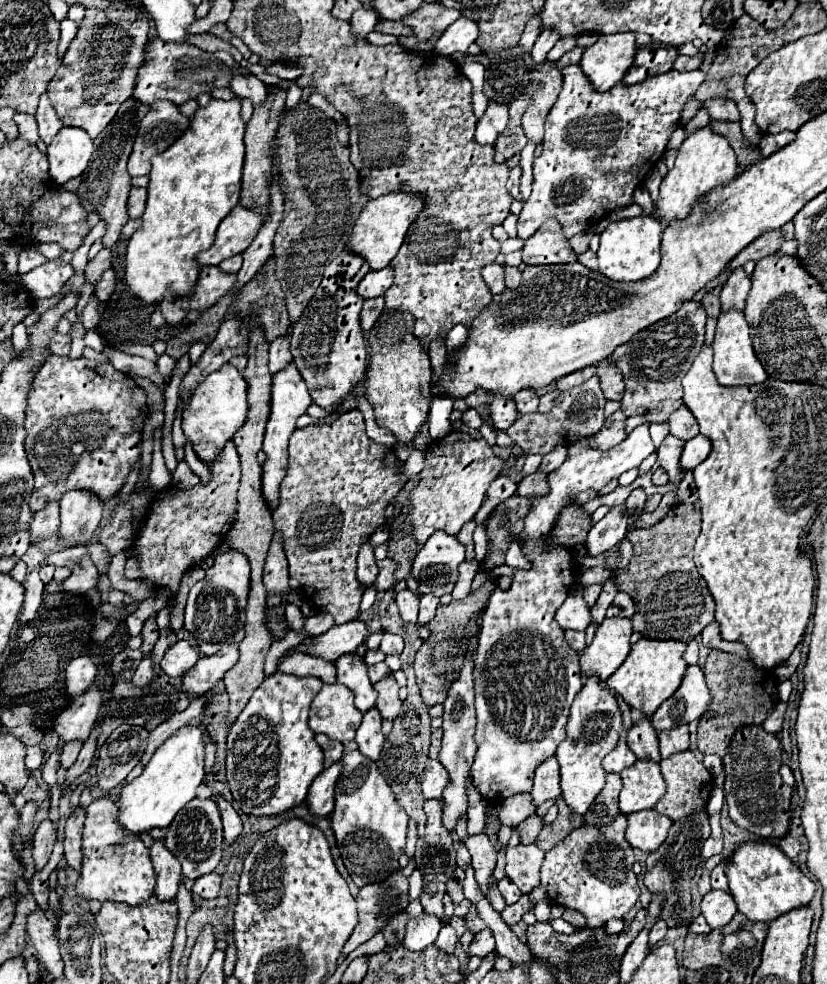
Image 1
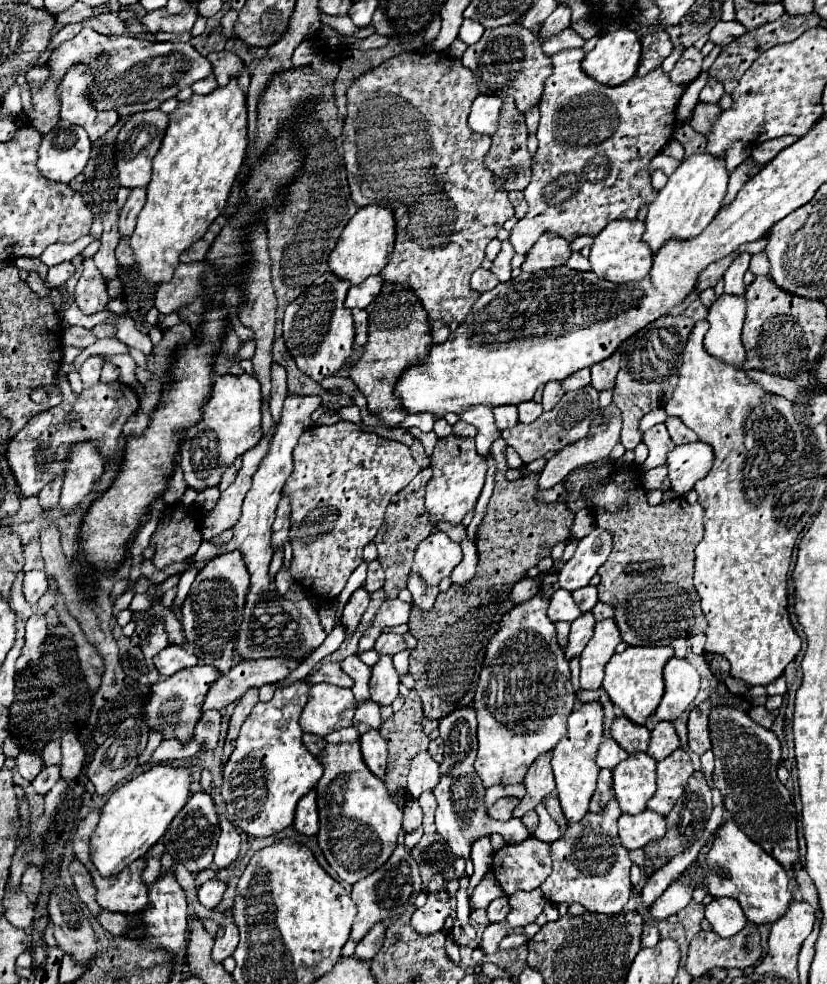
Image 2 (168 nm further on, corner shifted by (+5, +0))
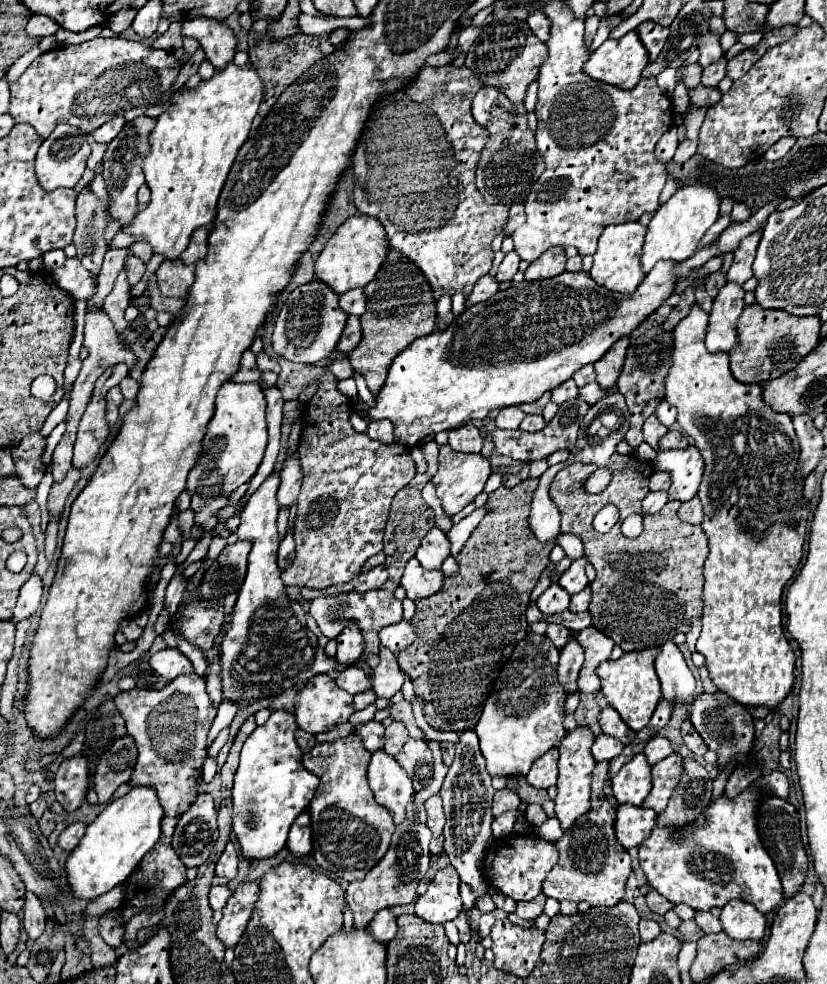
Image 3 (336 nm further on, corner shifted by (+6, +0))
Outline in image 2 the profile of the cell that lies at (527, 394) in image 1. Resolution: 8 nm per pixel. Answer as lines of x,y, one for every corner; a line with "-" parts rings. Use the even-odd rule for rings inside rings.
526,401
518,405
518,413
520,413
520,423
532,423
542,415
542,405
534,401

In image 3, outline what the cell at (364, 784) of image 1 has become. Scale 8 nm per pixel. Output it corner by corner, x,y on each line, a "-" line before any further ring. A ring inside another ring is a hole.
355,733
349,737
317,743
309,753
303,755
307,771
315,773
321,783
309,805
311,827
313,827
313,857
317,865
345,881
357,881
373,869
387,853
395,823
389,811
379,805
367,783
369,751
363,747

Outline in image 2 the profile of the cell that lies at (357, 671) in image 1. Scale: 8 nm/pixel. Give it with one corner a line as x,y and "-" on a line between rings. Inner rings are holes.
374,701
368,703
360,703
354,715
354,723
352,723
360,735
364,735
370,729
380,729
382,725
382,717
380,717
380,707

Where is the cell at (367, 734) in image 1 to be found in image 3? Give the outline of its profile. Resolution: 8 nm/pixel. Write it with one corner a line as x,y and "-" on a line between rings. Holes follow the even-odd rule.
377,749
371,753
367,775
377,803
391,811
395,825
403,823
407,805
413,801
415,789
401,765
395,761
395,757
385,753
383,749

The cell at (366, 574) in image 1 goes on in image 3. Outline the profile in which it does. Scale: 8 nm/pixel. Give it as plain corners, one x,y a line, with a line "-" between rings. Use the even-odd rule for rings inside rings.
353,619
347,623
341,635
337,635
337,661
343,665
351,665
355,659
359,659
361,651
363,651
363,637
361,629

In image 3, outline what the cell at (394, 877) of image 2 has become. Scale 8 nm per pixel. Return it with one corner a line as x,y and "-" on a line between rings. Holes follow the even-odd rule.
409,813
405,823
397,825
391,847
385,853
385,859
381,859
381,863
377,863
367,873
365,879
351,881
345,891
349,909
353,911
355,917
355,929
367,929
367,925
371,923
377,911
387,907
391,909
397,905
409,905
415,899
417,885
429,869
429,841
431,841
431,831
427,825
419,823
417,815

